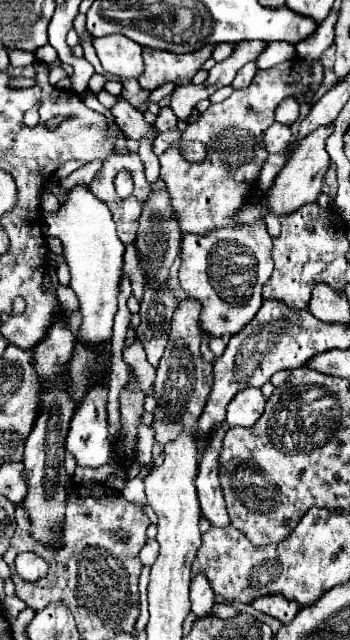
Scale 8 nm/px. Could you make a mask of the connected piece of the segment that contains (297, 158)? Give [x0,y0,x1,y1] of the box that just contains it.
[268,124,334,216]

